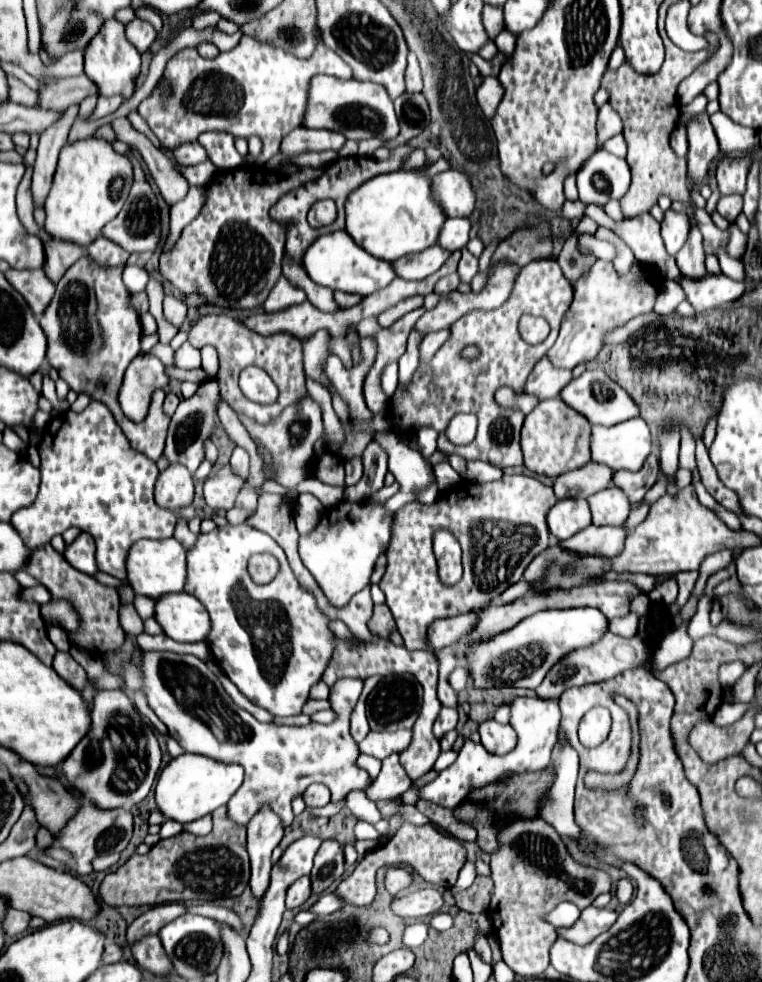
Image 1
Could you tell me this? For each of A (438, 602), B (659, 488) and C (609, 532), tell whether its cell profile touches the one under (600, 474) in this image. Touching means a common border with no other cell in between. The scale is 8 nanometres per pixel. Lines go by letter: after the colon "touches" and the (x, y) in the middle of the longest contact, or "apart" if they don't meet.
A: touches (554, 493)
B: apart
C: apart

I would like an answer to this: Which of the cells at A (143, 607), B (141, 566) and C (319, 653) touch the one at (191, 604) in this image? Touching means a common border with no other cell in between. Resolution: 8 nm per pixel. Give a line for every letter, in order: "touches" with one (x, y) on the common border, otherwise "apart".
A: touches (154, 607)
B: touches (169, 593)
C: touches (204, 608)

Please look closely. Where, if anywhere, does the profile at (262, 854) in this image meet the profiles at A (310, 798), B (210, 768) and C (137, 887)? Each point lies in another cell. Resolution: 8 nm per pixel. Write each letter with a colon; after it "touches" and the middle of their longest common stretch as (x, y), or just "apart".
A: apart
B: apart
C: touches (248, 856)

